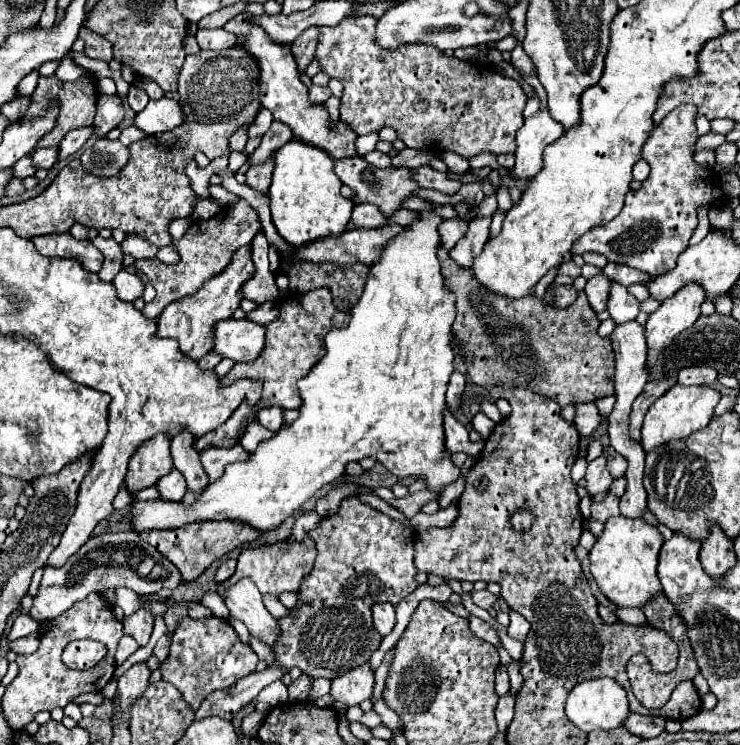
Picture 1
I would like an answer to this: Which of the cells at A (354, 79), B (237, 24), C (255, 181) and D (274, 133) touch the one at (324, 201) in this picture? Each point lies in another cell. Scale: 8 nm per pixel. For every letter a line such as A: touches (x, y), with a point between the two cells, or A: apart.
A: apart
B: touches (315, 146)
C: touches (271, 173)
D: touches (284, 144)

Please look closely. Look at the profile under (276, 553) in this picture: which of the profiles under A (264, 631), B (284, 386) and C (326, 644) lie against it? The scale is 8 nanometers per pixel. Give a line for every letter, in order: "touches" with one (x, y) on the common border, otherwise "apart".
A: touches (240, 580)
B: apart
C: touches (313, 563)

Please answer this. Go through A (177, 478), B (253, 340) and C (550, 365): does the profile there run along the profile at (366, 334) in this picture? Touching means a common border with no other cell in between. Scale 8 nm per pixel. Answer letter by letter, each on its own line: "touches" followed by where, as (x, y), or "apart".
A: touches (169, 499)
B: apart
C: touches (454, 298)

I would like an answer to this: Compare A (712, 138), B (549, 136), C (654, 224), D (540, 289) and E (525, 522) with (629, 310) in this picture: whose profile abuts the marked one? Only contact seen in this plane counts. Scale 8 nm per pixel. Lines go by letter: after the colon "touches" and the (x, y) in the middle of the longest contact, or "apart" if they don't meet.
A: apart
B: apart
C: apart
D: apart
E: apart

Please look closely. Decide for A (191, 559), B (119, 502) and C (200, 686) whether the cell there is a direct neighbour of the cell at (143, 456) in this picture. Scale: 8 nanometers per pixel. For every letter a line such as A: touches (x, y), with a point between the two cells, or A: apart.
A: apart
B: touches (127, 489)
C: apart

